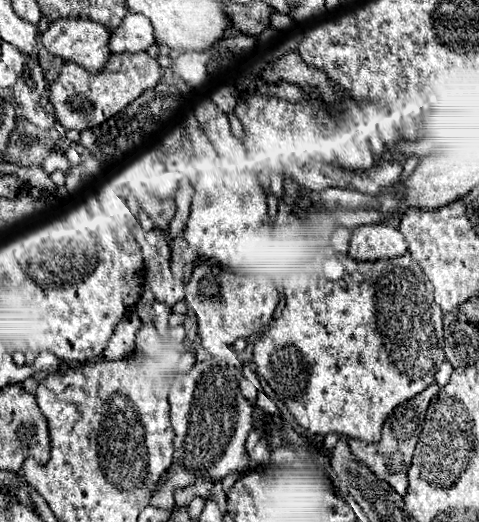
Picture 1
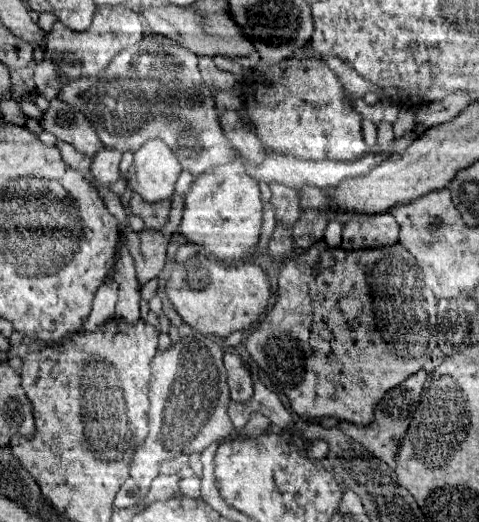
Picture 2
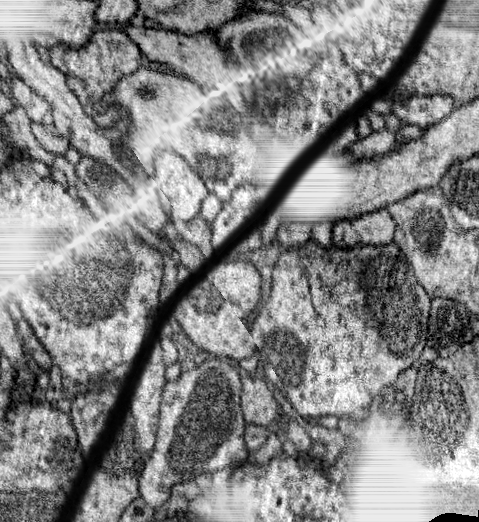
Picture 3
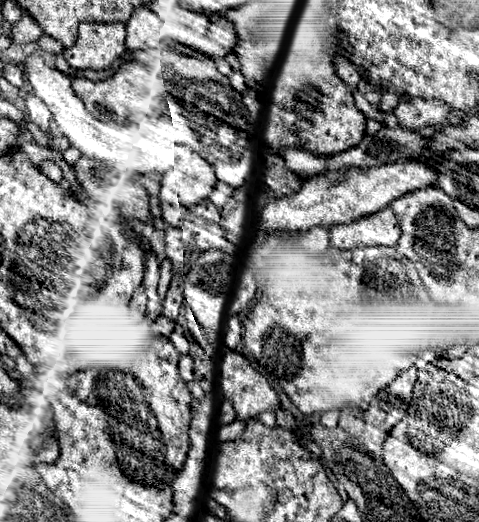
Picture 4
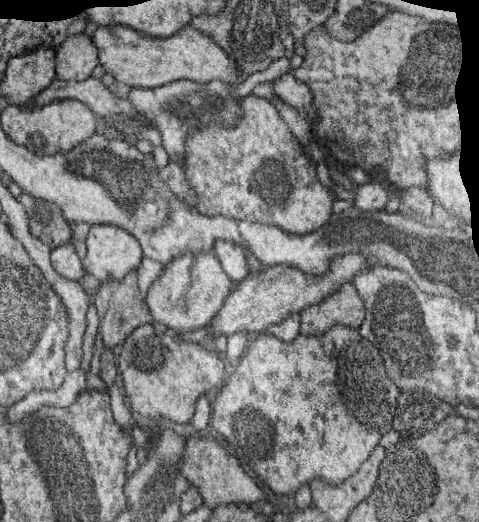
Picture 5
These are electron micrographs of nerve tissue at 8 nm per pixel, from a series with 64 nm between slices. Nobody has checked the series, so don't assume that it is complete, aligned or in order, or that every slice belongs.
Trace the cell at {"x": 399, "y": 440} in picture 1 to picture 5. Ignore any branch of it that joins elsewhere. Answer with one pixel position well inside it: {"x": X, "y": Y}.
{"x": 337, "y": 502}

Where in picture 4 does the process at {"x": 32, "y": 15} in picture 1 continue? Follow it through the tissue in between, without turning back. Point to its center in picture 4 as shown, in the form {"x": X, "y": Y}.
{"x": 28, "y": 30}

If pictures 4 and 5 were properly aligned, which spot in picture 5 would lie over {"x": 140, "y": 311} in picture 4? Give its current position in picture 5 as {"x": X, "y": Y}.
{"x": 76, "y": 368}

